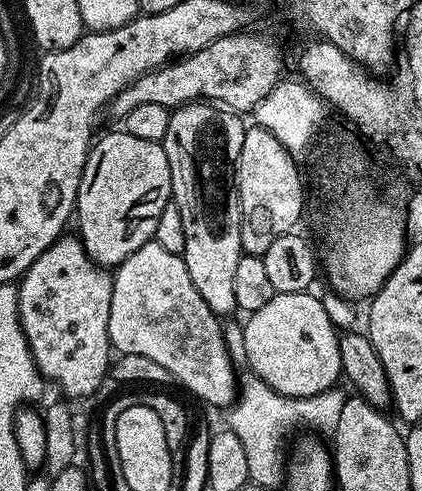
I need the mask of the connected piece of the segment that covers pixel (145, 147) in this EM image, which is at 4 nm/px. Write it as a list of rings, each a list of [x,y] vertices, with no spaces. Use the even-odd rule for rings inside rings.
[[[124,129],[100,139],[90,146],[81,174],[75,223],[77,219],[85,251],[102,267],[113,269],[156,236],[159,217],[173,194],[171,165],[161,143],[131,137]]]

